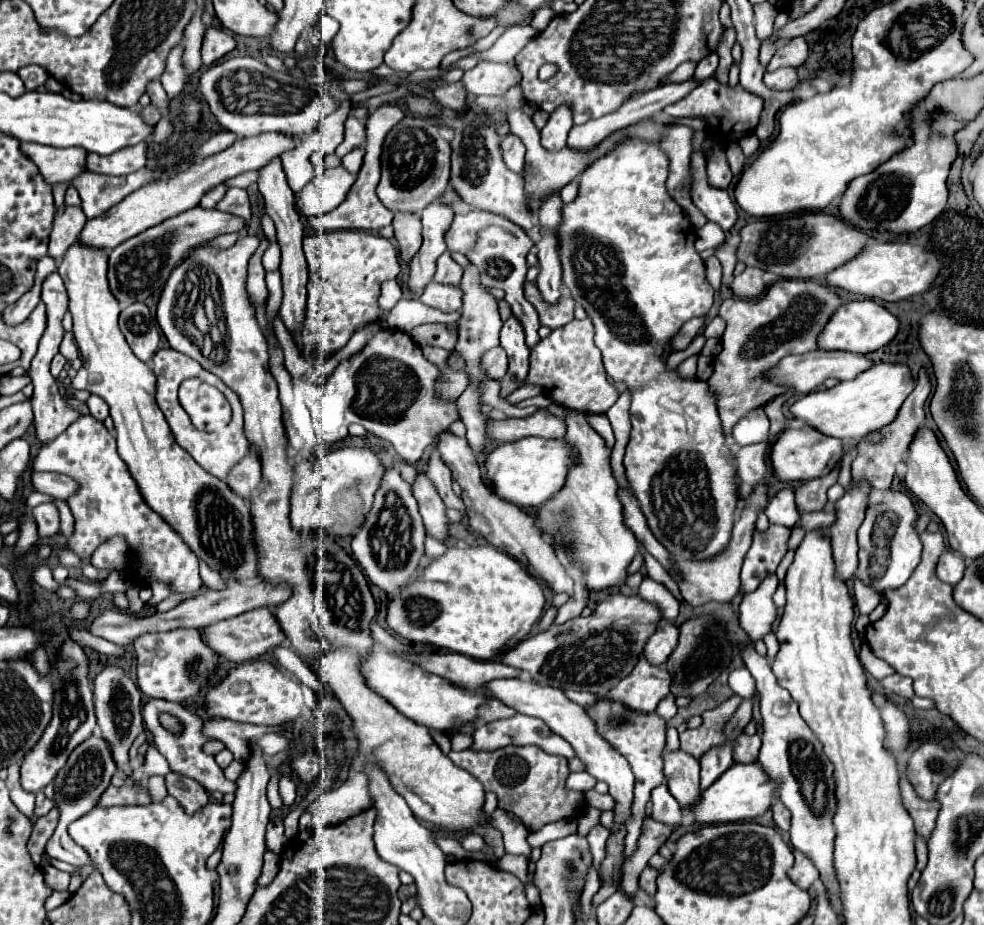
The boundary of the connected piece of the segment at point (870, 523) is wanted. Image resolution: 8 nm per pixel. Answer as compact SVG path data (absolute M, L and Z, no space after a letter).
M892 492L888 502L880 502L866 508L866 518L858 528L860 564L856 576L862 578L862 582L884 592L888 588L902 586L910 578L910 574L920 562L920 550L922 550L920 534L916 532L916 520L918 514L914 510L914 504L902 492Z

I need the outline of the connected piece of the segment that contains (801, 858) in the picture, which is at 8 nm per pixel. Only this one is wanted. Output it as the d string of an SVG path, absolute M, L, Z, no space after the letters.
M796 848L792 850L792 854L794 854L796 862L794 862L792 870L788 872L788 874L790 874L790 880L792 880L794 884L798 884L800 888L808 890L808 888L818 880L818 870L816 870L814 862L810 862L810 858L808 858L806 854L798 852Z

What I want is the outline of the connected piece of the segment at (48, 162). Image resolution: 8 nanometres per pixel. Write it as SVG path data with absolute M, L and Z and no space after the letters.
M22 142L22 148L26 150L26 154L30 154L30 160L40 168L48 184L70 182L74 174L86 170L84 150L52 148L52 146L38 146L38 144L28 144L28 142Z

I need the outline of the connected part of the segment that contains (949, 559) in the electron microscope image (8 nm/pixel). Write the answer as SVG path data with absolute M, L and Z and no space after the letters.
M946 550L936 564L936 576L942 582L948 582L954 586L956 582L960 582L962 574L964 574L964 560L956 556L952 550Z

